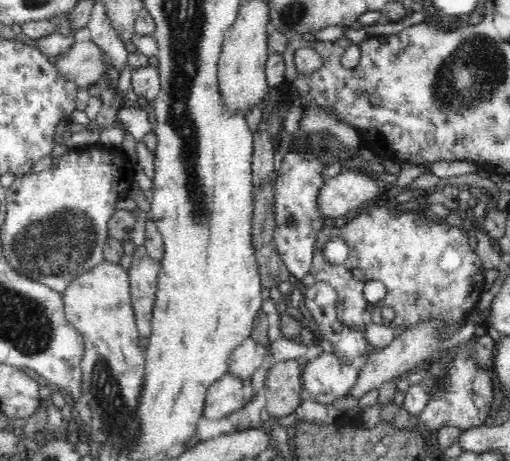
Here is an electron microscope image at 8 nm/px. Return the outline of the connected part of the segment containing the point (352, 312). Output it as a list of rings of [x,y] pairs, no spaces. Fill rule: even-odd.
[[[389,200],[380,203],[378,207],[365,206],[354,215],[345,218],[343,227],[332,228],[330,234],[326,232],[326,227],[320,230],[314,240],[314,256],[312,256],[310,271],[302,280],[301,286],[312,286],[316,282],[331,284],[337,292],[335,313],[338,320],[344,326],[358,330],[360,330],[360,326],[366,327],[369,324],[383,324],[392,329],[399,326],[404,329],[428,321],[444,327],[445,330],[446,327],[460,323],[477,308],[480,295],[485,291],[485,271],[482,270],[478,255],[468,245],[468,232],[464,228],[460,229],[438,220],[432,220],[422,212],[413,210],[401,212],[394,207],[395,203]],[[332,236],[342,237],[350,248],[346,262],[340,266],[331,266],[322,257],[322,246]],[[370,280],[381,280],[387,288],[385,298],[375,304],[371,314],[366,311],[367,301],[362,293],[364,284]],[[385,306],[393,309],[394,318],[392,320],[386,321],[382,317],[382,308]]]

